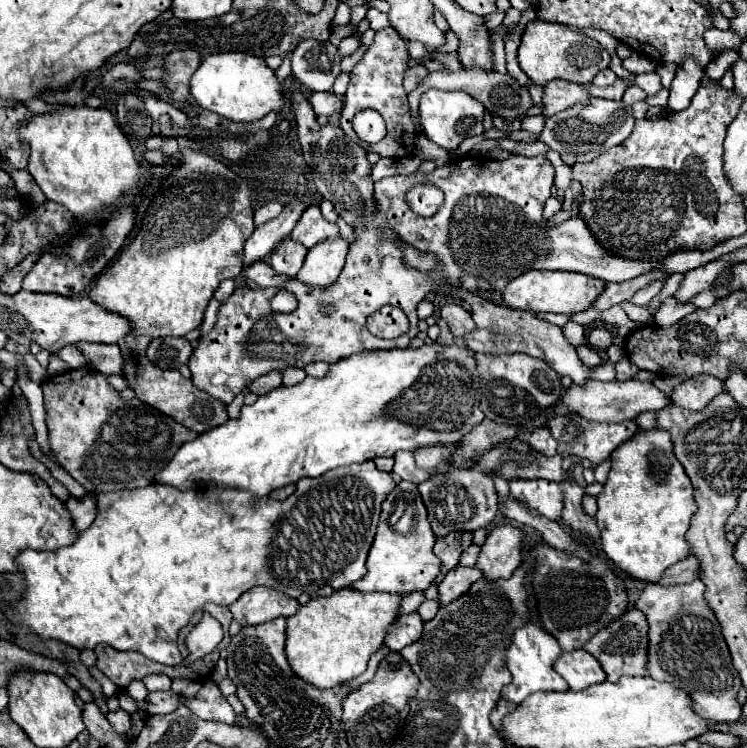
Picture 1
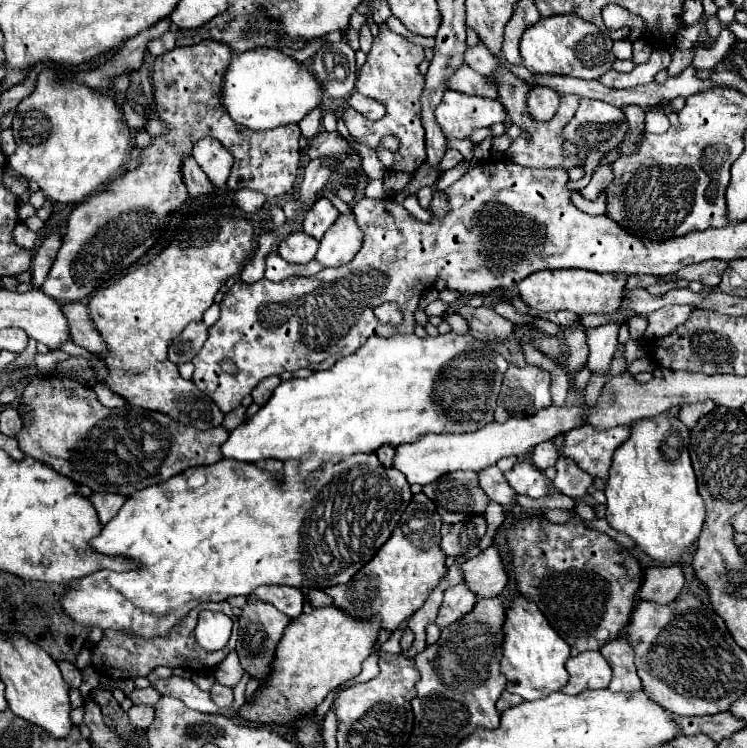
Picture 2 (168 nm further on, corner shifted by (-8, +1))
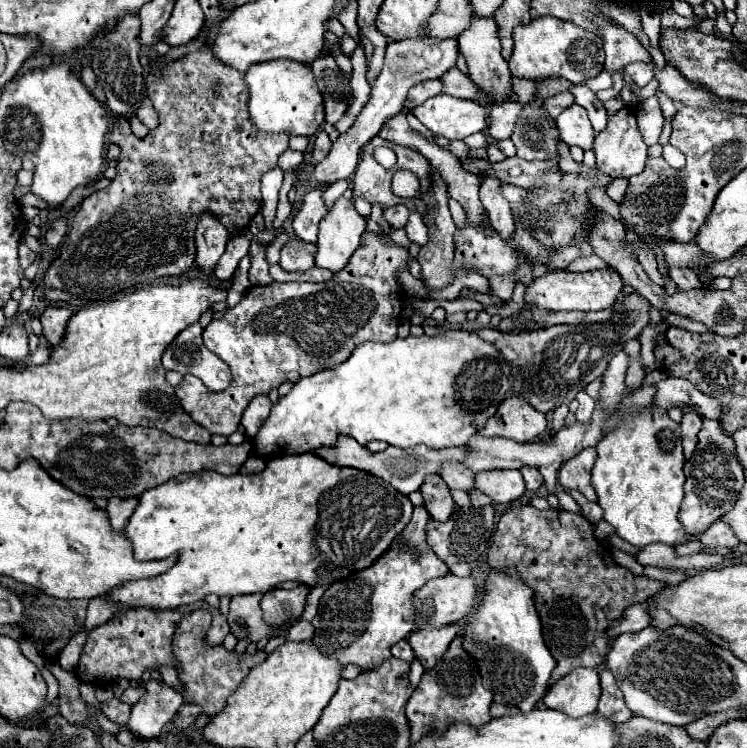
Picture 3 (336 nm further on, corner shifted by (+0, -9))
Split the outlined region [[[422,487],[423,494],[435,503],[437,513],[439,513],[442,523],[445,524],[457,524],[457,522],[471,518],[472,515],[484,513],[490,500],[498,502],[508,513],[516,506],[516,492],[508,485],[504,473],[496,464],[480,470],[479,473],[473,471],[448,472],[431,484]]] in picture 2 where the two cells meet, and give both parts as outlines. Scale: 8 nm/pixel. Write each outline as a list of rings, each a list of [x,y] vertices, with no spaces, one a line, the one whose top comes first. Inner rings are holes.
[[[496,464],[489,466],[477,473],[480,490],[487,494],[490,500],[498,502],[504,511],[510,511],[516,506],[515,490],[508,485],[504,473],[499,470]]]
[[[448,472],[423,487],[423,494],[435,503],[437,513],[445,524],[457,524],[472,515],[482,514],[490,498],[480,490],[477,473]]]

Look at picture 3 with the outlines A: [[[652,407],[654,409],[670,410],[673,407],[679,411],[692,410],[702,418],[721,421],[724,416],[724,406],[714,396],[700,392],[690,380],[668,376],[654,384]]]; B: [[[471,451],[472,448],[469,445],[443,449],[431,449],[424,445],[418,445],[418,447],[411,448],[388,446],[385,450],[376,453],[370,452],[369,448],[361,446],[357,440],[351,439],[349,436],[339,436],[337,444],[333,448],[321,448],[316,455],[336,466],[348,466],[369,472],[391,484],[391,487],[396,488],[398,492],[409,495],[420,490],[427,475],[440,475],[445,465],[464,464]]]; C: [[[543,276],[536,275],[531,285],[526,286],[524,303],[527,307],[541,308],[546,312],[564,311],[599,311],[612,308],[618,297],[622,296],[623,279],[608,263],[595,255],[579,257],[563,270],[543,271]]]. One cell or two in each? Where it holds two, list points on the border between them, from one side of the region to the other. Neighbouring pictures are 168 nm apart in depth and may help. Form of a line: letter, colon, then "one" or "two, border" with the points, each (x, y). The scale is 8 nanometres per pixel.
A: one
B: one
C: two, border (610, 267), (589, 271), (567, 271), (563, 269)

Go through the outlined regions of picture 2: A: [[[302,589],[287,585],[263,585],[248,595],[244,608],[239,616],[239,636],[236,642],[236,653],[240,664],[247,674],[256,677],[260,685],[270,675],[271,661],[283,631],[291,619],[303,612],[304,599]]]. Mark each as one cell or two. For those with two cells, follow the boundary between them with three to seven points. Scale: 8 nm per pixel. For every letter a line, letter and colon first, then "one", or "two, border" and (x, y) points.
A: two, border (253, 594), (261, 600), (268, 601), (292, 618)

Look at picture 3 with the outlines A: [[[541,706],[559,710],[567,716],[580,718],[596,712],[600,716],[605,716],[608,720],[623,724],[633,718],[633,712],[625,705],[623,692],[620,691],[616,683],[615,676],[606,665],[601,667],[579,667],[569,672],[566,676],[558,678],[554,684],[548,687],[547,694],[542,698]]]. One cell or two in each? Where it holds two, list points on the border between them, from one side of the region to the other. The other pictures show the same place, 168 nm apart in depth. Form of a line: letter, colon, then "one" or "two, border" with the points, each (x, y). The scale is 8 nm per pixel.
A: two, border (597, 668), (601, 692), (596, 710)

